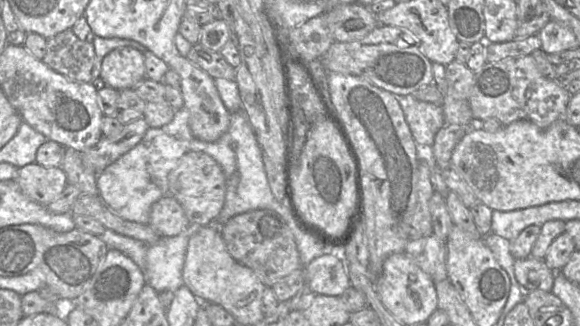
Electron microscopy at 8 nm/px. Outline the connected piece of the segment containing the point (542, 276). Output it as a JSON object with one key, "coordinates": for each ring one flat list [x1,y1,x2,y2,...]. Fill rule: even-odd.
{"coordinates":[[528,257,515,260,514,275,526,293,531,291,551,292,555,271,550,269,543,260]]}

